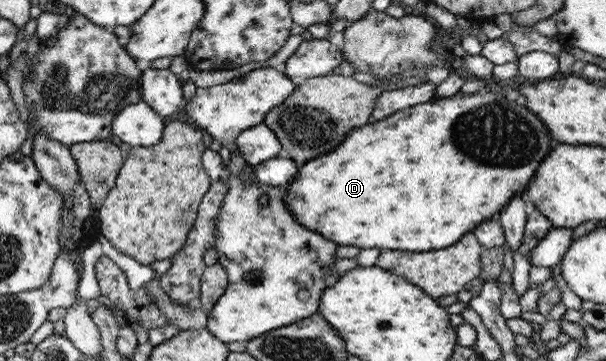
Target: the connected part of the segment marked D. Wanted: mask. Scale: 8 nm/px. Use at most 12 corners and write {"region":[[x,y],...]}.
{"region":[[456,93],[350,130],[285,187],[338,245],[427,252],[525,192],[527,107]]}

